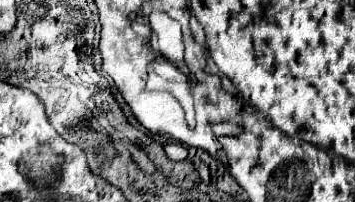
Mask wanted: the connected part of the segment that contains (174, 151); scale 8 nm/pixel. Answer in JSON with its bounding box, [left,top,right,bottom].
[165,142,187,162]

